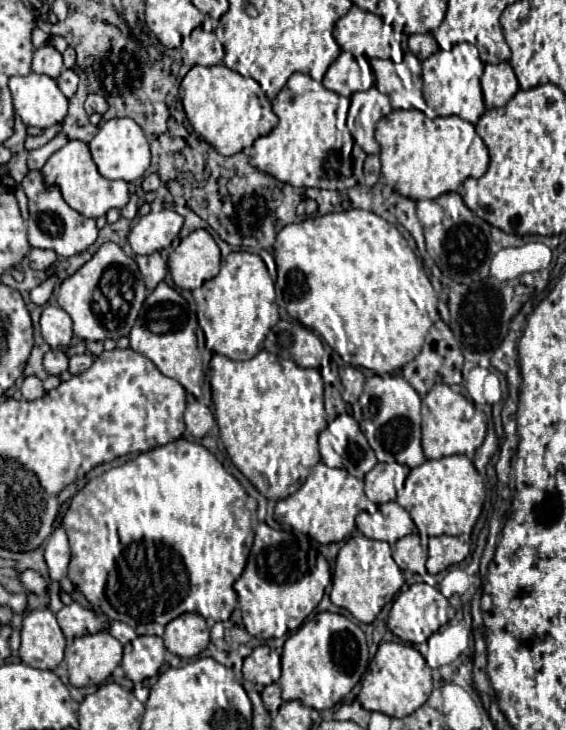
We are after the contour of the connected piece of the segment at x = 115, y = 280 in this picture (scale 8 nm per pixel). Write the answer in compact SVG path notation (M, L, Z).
M103 243L97 253L73 275L61 281L57 303L73 321L73 333L83 341L105 341L127 337L147 297L135 259L127 257L117 243Z

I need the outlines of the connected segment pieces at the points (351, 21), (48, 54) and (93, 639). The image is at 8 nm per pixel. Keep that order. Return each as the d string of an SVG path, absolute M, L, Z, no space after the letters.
M351 7L349 13L345 17L341 17L337 23L335 23L335 31L333 31L333 37L335 41L339 43L339 47L343 51L349 51L353 53L353 57L357 59L359 67L361 67L361 73L363 75L369 75L371 71L371 65L369 61L373 57L379 57L379 59L389 59L389 43L383 41L383 21L379 15L375 13L369 13L369 11L363 11L359 7Z
M51 43L37 49L35 55L33 55L33 71L57 79L61 75L61 71L63 71L61 53Z
M105 629L77 637L65 651L69 681L75 687L101 685L121 663L123 645Z

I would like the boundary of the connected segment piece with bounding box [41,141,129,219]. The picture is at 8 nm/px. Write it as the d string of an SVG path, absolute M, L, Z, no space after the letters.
M69 141L65 147L61 147L57 153L53 153L49 157L49 161L45 163L45 167L41 171L43 171L43 177L45 177L47 183L59 185L67 205L71 209L79 211L85 217L97 219L113 207L123 209L129 201L127 183L125 181L111 181L111 179L101 177L101 173L93 165L93 159L89 157L89 147L81 145L81 141Z

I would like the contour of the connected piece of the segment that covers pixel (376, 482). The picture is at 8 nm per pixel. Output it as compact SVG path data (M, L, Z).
M397 462L377 463L365 475L365 495L377 505L395 501L398 491L395 485L403 487L409 471L409 467Z

